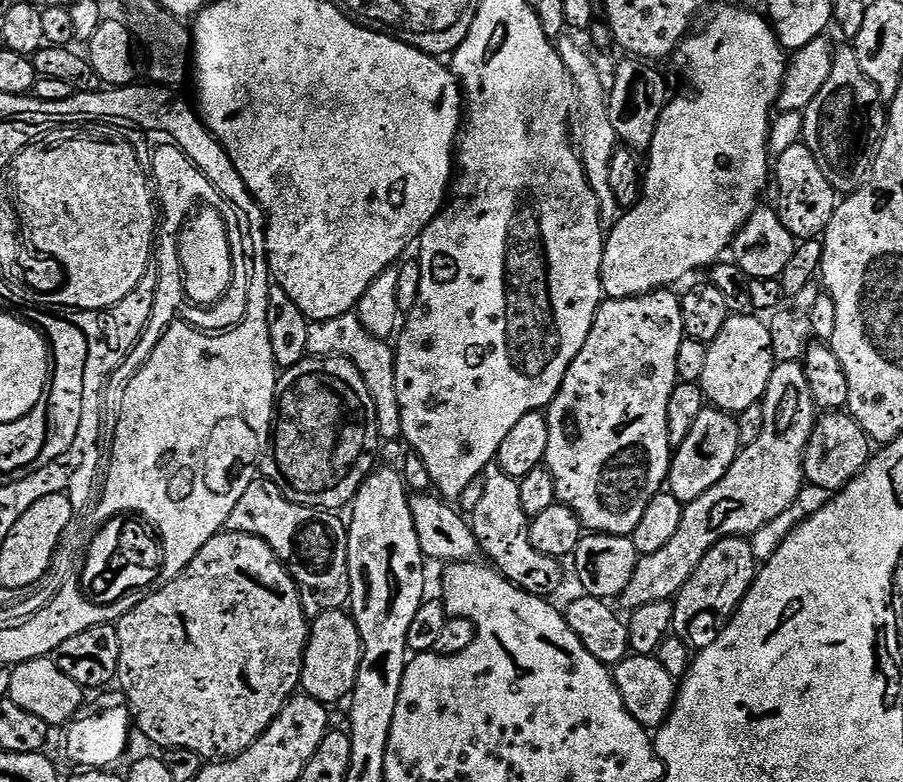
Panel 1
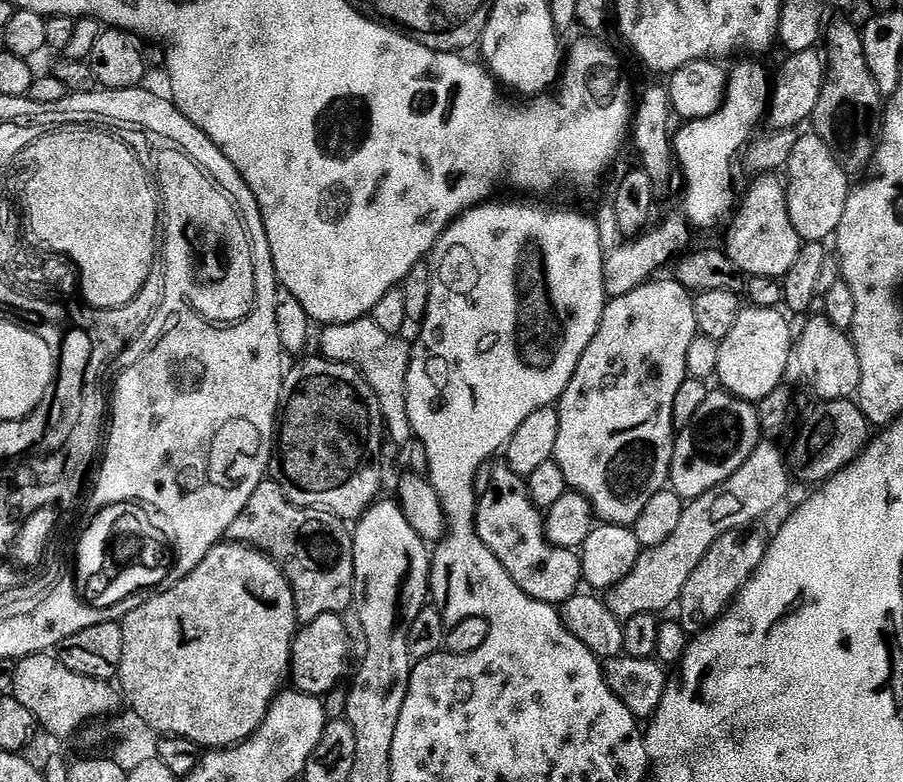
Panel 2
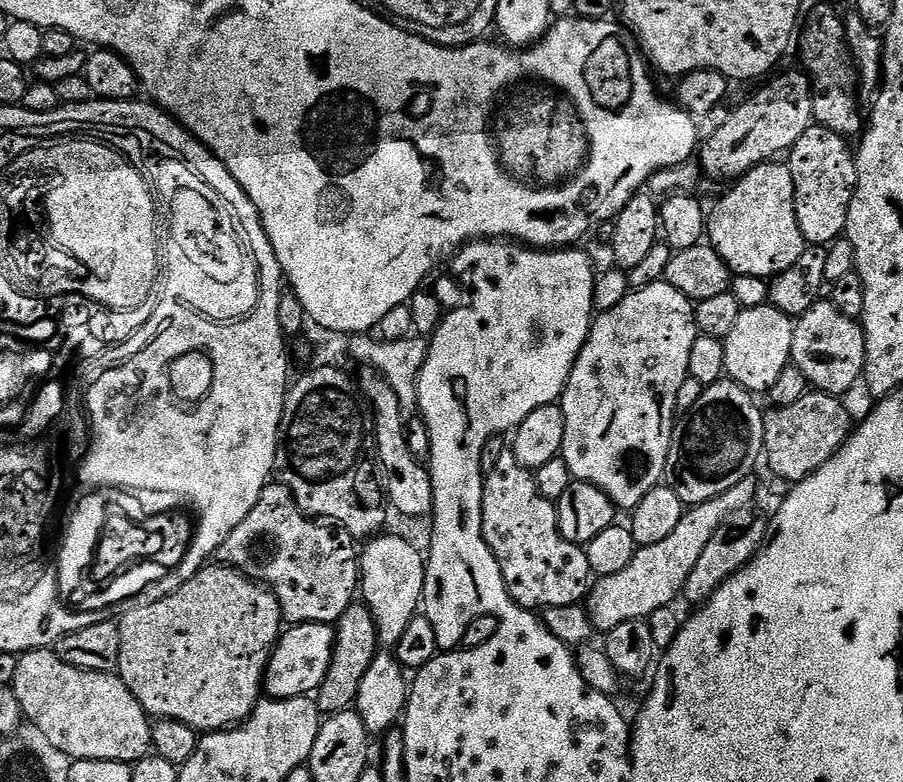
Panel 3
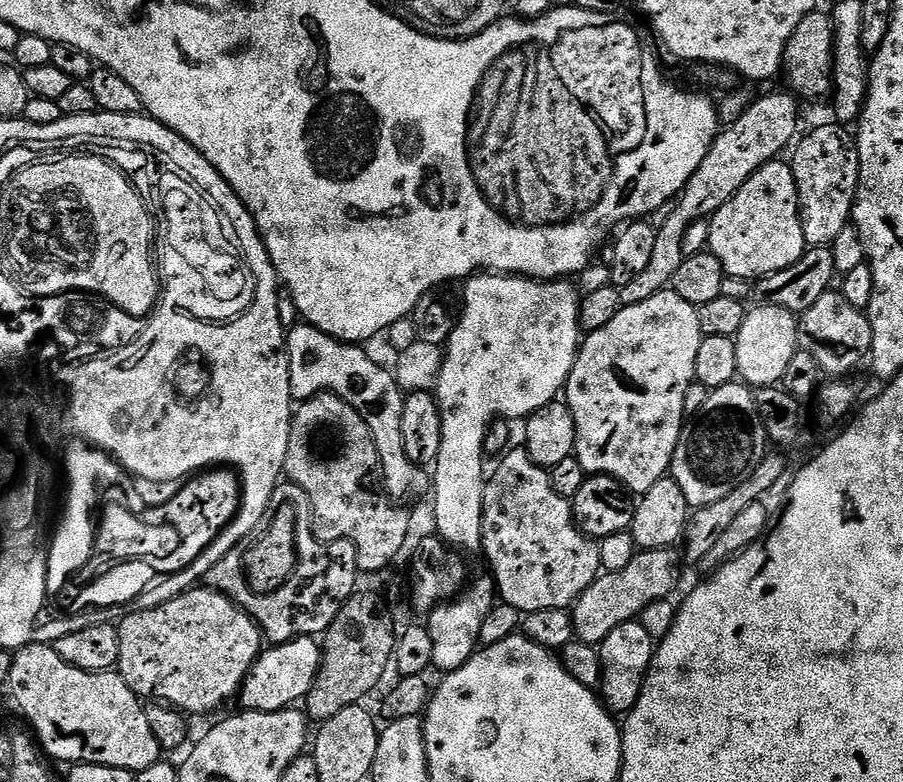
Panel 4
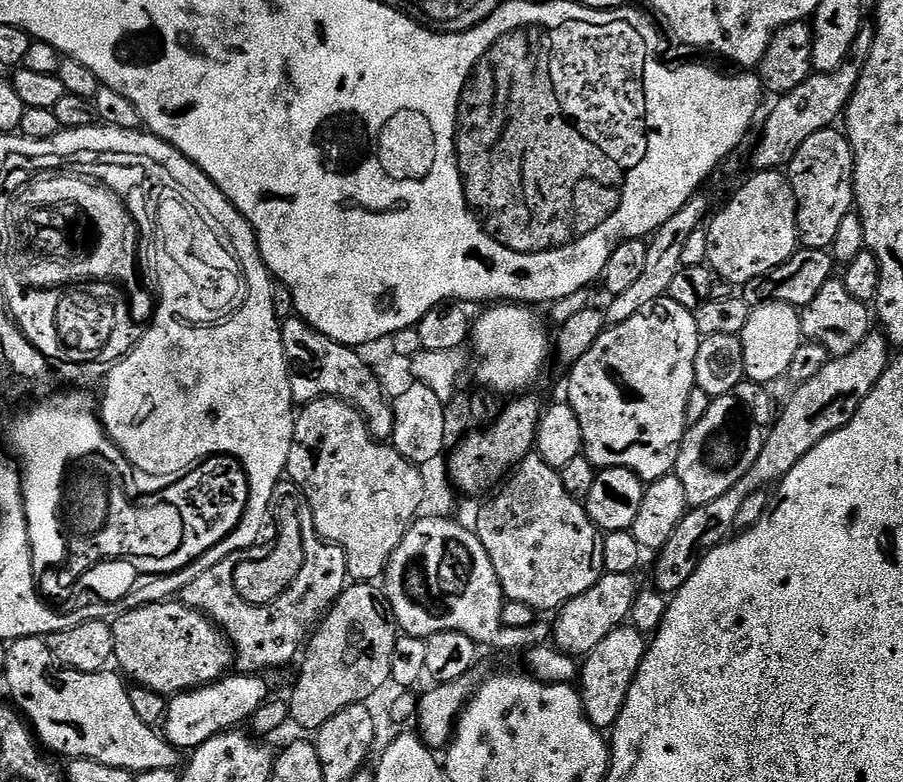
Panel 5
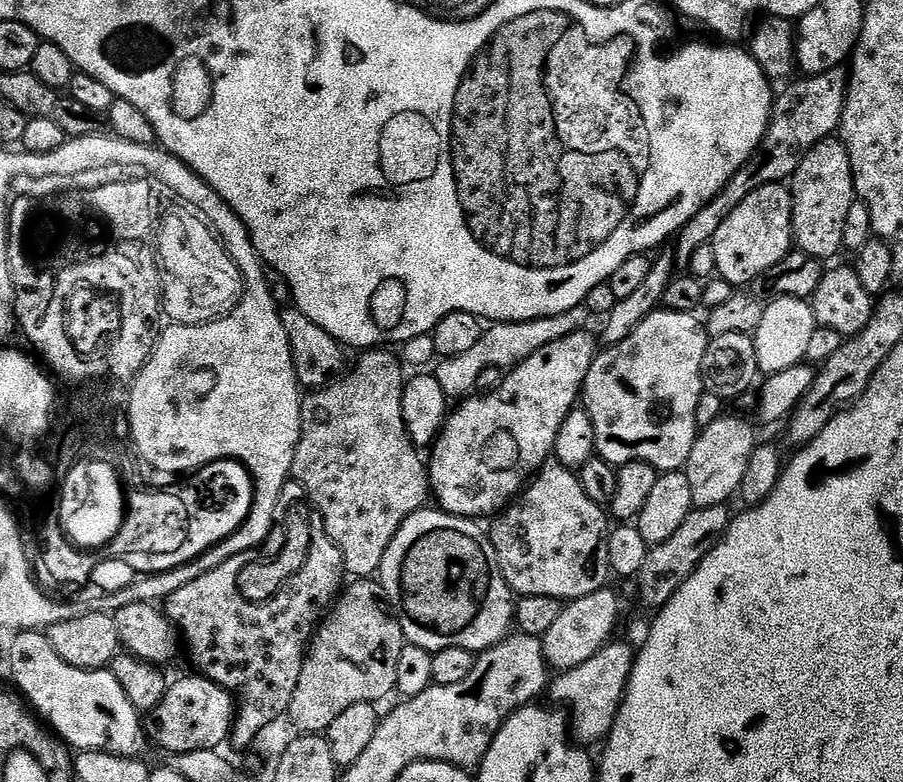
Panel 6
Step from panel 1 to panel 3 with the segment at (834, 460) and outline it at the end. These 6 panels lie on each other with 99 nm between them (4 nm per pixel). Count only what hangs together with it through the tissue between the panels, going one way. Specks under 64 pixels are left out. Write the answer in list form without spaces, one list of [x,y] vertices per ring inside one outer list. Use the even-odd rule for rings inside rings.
[[[809,390],[794,405],[773,407],[764,412],[764,454],[768,468],[780,480],[789,480],[795,486],[812,476],[834,454],[854,431],[854,420],[848,413],[845,401],[827,392]]]

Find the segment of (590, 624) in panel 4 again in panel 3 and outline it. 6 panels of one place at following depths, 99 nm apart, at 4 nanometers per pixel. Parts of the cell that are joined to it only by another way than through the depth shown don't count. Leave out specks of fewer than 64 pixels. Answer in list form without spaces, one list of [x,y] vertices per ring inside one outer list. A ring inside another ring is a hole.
[[[752,478],[743,480],[718,498],[689,507],[682,522],[678,522],[678,530],[674,530],[674,534],[670,534],[666,542],[658,542],[649,548],[637,547],[626,570],[599,577],[586,597],[586,609],[595,631],[607,634],[614,630],[614,626],[622,626],[622,622],[648,620],[659,608],[674,603],[676,596],[678,600],[694,566],[698,566],[698,558],[702,558],[702,550],[706,550],[706,542],[710,542],[719,528],[741,510],[751,509],[748,507],[751,506],[752,499],[754,504],[758,496],[754,481]]]

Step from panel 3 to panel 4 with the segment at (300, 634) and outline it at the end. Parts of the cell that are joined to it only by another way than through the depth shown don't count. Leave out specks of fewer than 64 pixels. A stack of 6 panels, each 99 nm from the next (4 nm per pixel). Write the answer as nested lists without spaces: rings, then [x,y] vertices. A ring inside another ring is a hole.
[[[299,636],[288,644],[265,647],[239,690],[239,707],[250,712],[277,712],[299,705],[314,686],[321,651],[321,645],[310,636]]]

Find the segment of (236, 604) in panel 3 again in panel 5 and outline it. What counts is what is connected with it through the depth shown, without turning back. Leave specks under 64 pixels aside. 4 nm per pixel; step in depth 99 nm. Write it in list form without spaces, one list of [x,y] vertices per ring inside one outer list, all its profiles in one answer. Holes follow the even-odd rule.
[[[183,602],[142,605],[112,620],[111,625],[116,651],[115,663],[117,665],[120,663],[119,671],[129,681],[136,680],[132,682],[141,688],[150,688],[155,692],[165,694],[191,692],[193,688],[202,688],[205,684],[215,684],[216,681],[224,679],[229,675],[234,664],[234,649],[231,640],[203,612],[197,608],[187,608]]]

